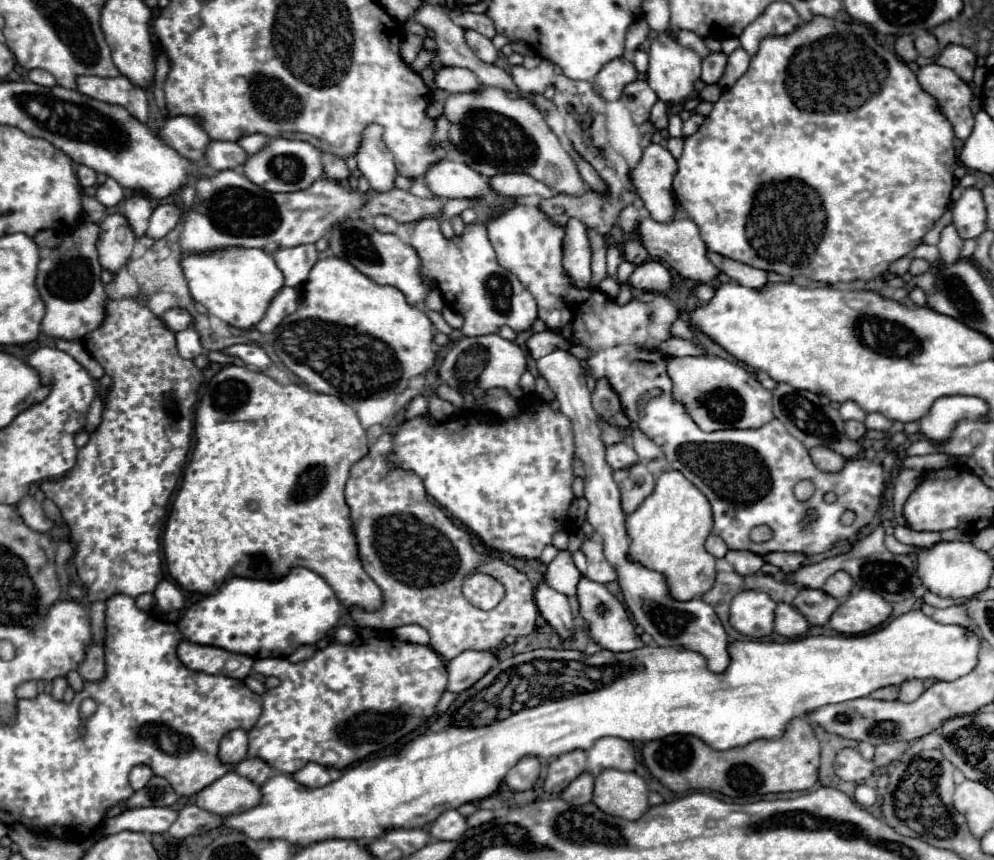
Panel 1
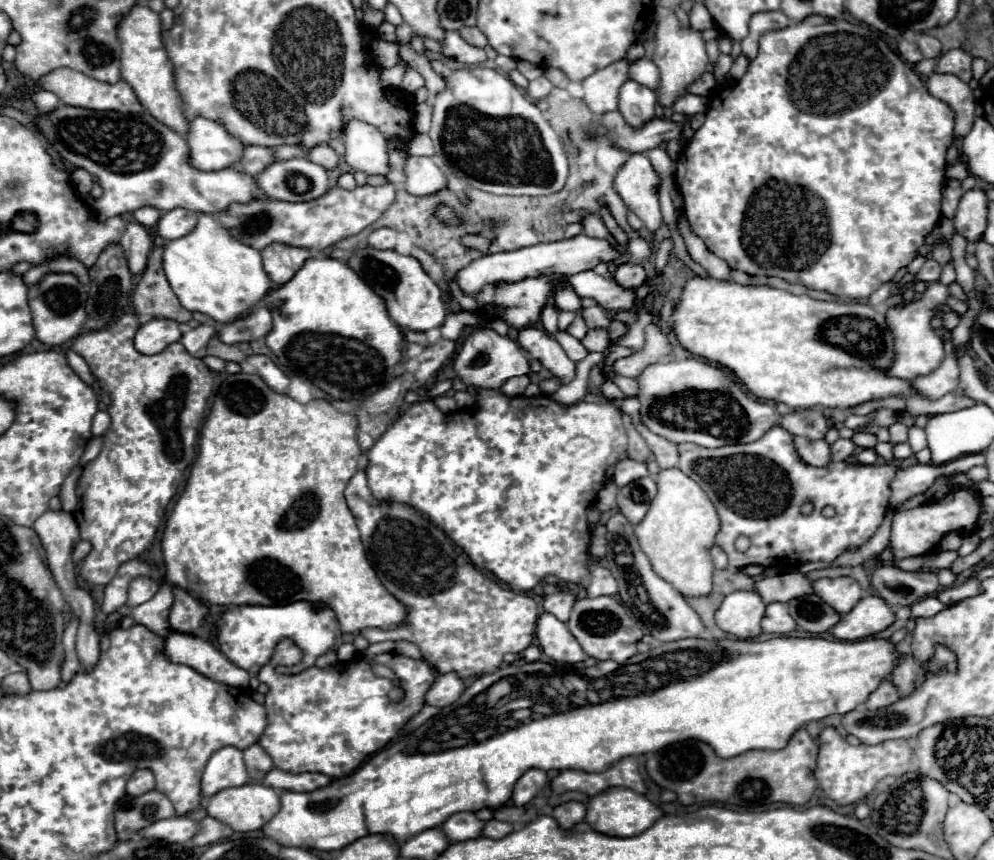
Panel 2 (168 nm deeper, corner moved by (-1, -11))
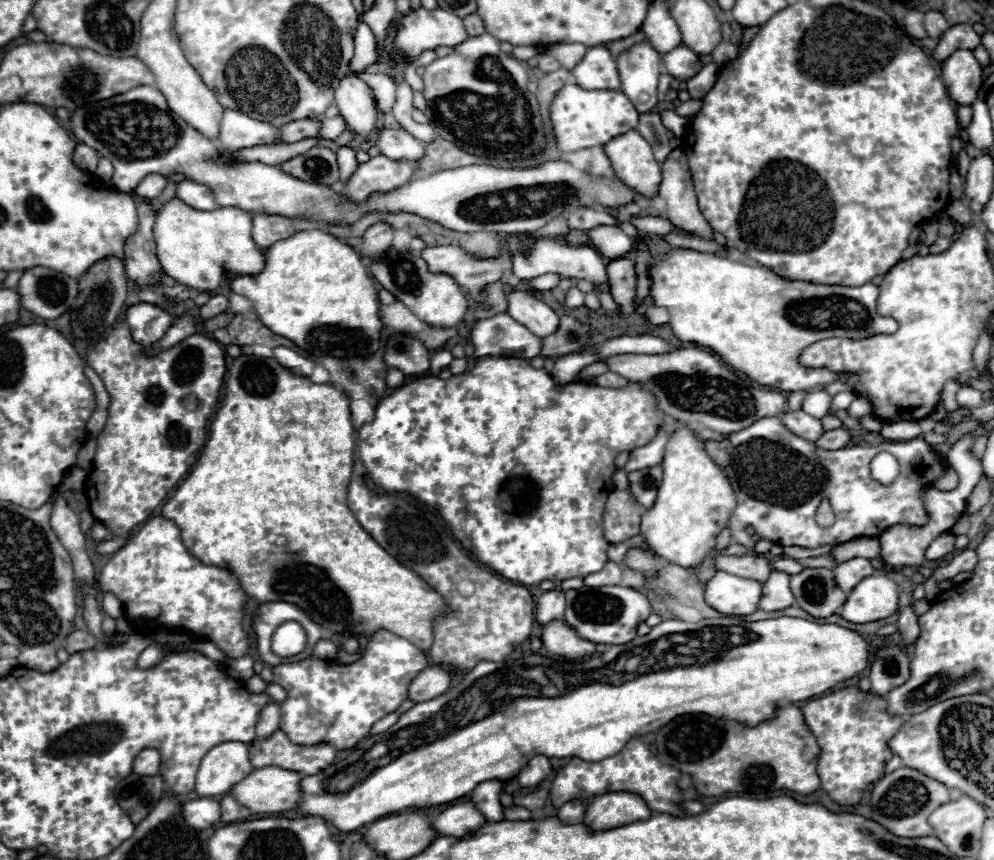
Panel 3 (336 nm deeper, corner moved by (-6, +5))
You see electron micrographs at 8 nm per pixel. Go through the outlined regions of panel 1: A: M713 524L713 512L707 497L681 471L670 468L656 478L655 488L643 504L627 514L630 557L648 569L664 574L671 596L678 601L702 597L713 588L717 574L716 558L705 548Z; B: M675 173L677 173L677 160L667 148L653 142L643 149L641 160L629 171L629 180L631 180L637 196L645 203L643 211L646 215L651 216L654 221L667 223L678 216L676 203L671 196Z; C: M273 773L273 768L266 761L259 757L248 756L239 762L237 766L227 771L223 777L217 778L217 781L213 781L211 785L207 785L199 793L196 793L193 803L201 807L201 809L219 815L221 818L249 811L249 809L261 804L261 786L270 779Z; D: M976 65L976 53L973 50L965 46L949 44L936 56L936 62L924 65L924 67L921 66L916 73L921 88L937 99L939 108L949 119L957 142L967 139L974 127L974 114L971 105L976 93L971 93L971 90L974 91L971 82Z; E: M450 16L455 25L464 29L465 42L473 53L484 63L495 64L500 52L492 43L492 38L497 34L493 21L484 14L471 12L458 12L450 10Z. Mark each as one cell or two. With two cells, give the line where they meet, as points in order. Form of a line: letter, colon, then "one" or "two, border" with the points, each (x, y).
A: one
B: one
C: two, border (232, 768), (246, 776), (260, 786)
D: two, border (936, 62), (947, 66), (970, 84)
E: two, border (464, 30), (466, 28), (476, 30), (491, 39)

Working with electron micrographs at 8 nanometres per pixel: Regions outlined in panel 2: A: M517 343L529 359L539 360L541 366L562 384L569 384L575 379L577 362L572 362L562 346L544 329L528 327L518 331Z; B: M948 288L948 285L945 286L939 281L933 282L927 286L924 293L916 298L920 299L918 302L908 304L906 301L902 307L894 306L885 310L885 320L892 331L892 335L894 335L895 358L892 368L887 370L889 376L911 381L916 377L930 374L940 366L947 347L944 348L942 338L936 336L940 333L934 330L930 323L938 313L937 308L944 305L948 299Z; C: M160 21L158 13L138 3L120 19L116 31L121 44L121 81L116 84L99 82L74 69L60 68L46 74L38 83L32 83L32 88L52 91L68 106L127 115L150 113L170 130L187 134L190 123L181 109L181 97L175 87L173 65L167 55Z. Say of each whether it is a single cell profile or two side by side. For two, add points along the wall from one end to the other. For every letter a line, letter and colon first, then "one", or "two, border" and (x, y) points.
A: one
B: one
C: two, border (121, 81), (124, 80), (133, 89), (137, 100), (145, 112)

